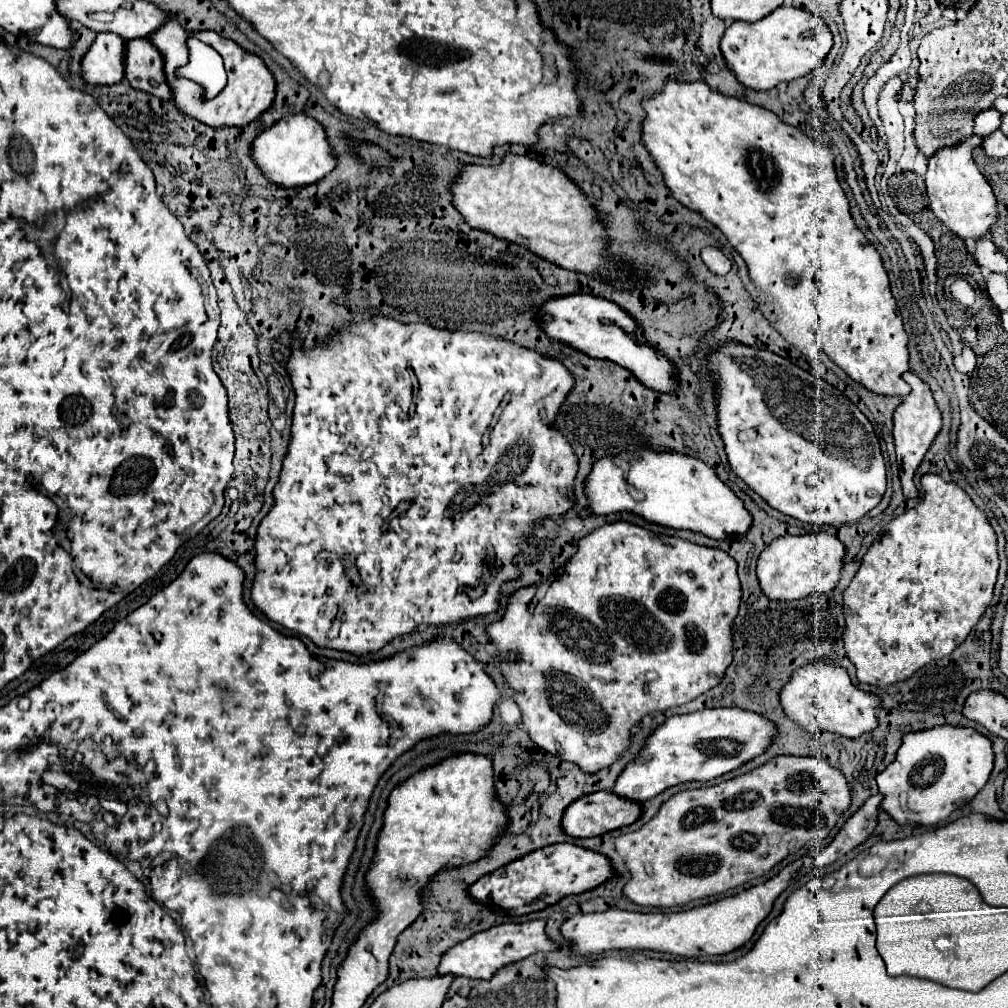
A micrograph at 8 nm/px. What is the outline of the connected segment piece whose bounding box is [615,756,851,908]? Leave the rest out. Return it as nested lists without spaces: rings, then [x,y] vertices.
[[[775,756],[761,768],[755,768],[733,780],[715,786],[681,790],[679,794],[671,796],[661,806],[657,816],[643,828],[615,838],[615,848],[631,872],[625,894],[641,906],[669,908],[737,888],[745,882],[765,876],[783,858],[795,854],[807,842],[815,840],[817,834],[819,840],[827,838],[849,804],[851,790],[845,776],[823,758],[815,756]]]

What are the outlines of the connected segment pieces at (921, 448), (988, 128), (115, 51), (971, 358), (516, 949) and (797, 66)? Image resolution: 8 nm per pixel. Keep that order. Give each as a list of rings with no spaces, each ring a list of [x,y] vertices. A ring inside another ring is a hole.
[[[905,372],[903,380],[911,386],[911,394],[903,400],[903,404],[895,410],[895,416],[893,416],[893,422],[895,422],[895,428],[893,428],[893,438],[895,438],[895,450],[897,450],[897,456],[901,460],[901,484],[903,484],[903,494],[905,498],[917,498],[919,496],[919,490],[913,482],[913,476],[923,460],[923,456],[927,454],[927,450],[931,448],[935,436],[939,434],[941,426],[943,426],[943,420],[941,420],[941,410],[937,406],[937,402],[933,400],[933,394],[929,390],[929,384],[925,384],[917,374],[913,372]]]
[[[995,108],[979,112],[975,118],[975,134],[979,134],[979,136],[991,134],[999,126],[1001,126],[1001,112],[997,112]]]
[[[111,32],[97,34],[91,50],[85,54],[83,78],[89,84],[117,84],[123,80],[125,40]]]
[[[963,348],[961,354],[955,356],[955,368],[963,374],[971,374],[975,370],[975,352],[971,348]]]
[[[529,920],[521,924],[501,924],[489,930],[483,930],[471,936],[465,942],[449,948],[439,964],[439,974],[453,974],[453,976],[467,976],[467,978],[491,978],[497,970],[511,962],[519,962],[535,952],[551,952],[559,946],[547,936],[545,932],[547,920]]]
[[[779,6],[757,22],[733,22],[721,40],[723,56],[737,80],[753,90],[769,90],[817,68],[833,46],[833,34],[825,20],[805,8]]]

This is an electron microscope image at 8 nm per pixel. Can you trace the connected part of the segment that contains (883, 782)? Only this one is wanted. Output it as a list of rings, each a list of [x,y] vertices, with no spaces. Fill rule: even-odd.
[[[943,724],[931,730],[909,732],[903,738],[895,762],[877,776],[879,792],[885,796],[881,808],[887,810],[899,824],[915,822],[933,826],[969,802],[987,784],[991,770],[993,744],[987,736],[973,728]],[[901,792],[907,792],[907,808],[911,812],[901,810]]]

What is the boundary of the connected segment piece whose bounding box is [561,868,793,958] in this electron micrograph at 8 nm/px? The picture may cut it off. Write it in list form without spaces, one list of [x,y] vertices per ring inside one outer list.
[[[783,868],[765,884],[751,886],[735,896],[683,912],[641,914],[611,908],[605,912],[577,914],[561,926],[561,932],[567,940],[573,942],[575,954],[599,954],[609,950],[657,950],[687,958],[729,954],[751,940],[759,922],[771,912],[775,898],[791,884],[791,878],[791,870]]]

